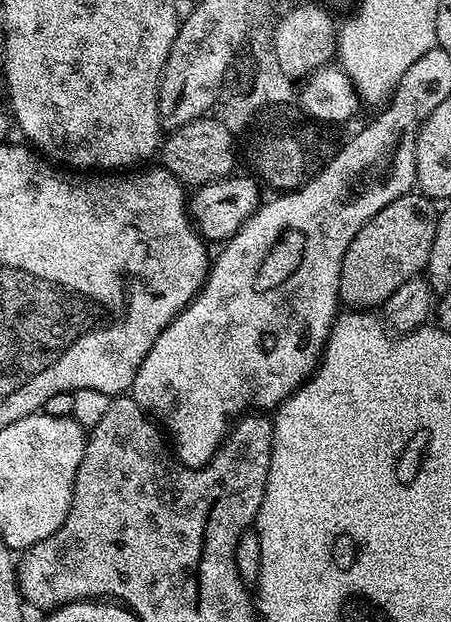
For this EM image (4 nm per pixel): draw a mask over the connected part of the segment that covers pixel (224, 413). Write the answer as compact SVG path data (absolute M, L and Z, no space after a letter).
M401 76L401 80L395 85L395 93L389 99L389 107L391 106L391 110L395 114L379 114L367 127L362 127L358 131L359 154L351 154L351 174L347 174L347 178L343 178L343 182L339 182L339 186L343 186L343 190L339 190L339 194L311 194L311 214L260 214L256 210L242 228L226 240L223 246L224 250L216 258L214 255L207 271L207 279L204 280L203 287L199 289L195 299L187 305L186 310L179 313L164 328L161 336L157 336L153 348L149 348L145 360L141 360L141 364L137 368L137 376L129 391L130 397L134 398L135 403L142 410L147 411L148 415L168 435L175 434L173 453L183 465L198 468L209 462L212 456L219 451L223 439L227 437L236 419L248 413L247 406L252 406L252 411L255 412L270 411L270 406L271 409L278 408L298 386L302 386L314 374L315 369L322 362L323 350L327 347L327 338L331 335L331 327L335 325L337 311L341 306L339 301L341 260L345 260L345 252L349 248L353 236L357 236L357 232L361 232L363 225L373 216L377 216L377 212L381 212L381 208L385 208L385 204L397 200L403 194L412 193L413 187L416 185L415 136L419 132L419 127L430 114L427 113L427 94L407 94L407 90L403 90L403 86L407 86L407 78Z

